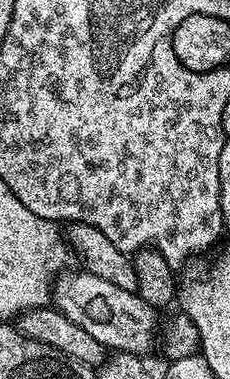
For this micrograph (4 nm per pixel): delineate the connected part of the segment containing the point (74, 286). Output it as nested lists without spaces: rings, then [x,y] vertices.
[[[80,271],[72,277],[61,276],[52,289],[53,306],[66,318],[84,327],[103,348],[114,349],[115,352],[145,354],[152,341],[152,327],[156,315],[145,298],[135,292],[124,291],[114,283],[100,276]]]

